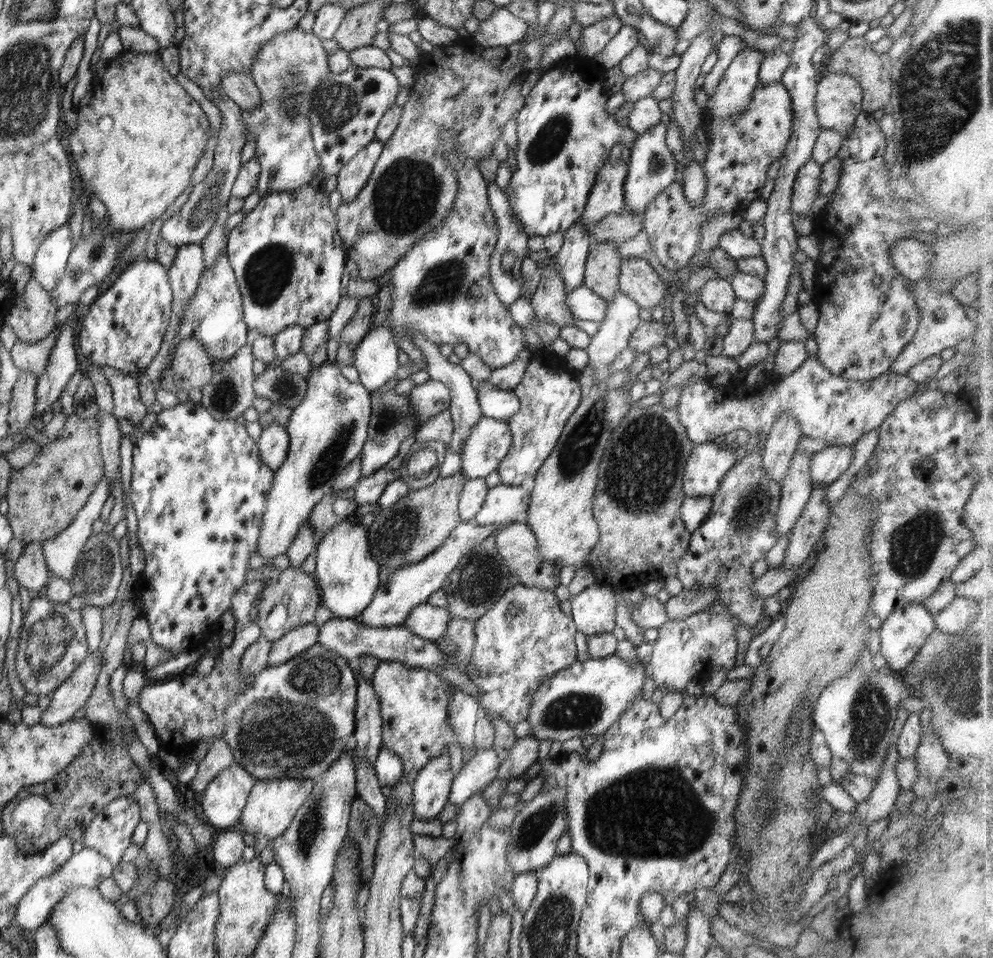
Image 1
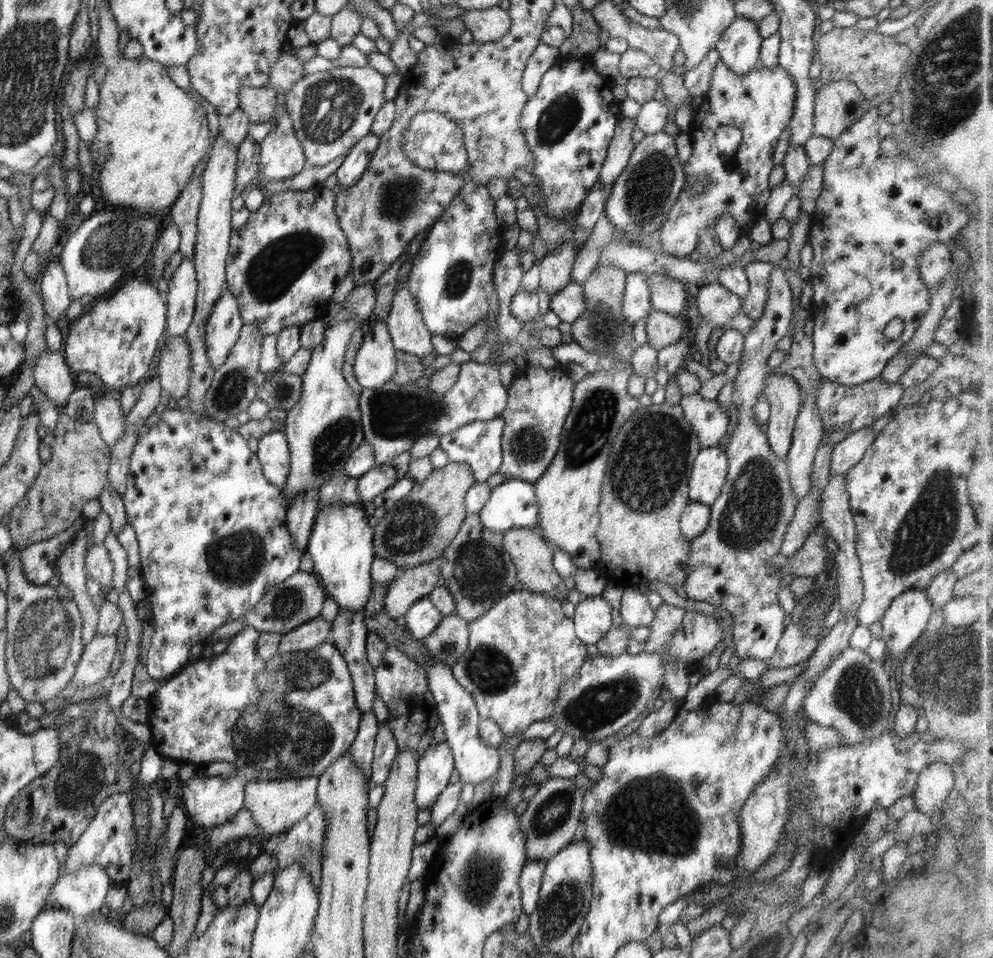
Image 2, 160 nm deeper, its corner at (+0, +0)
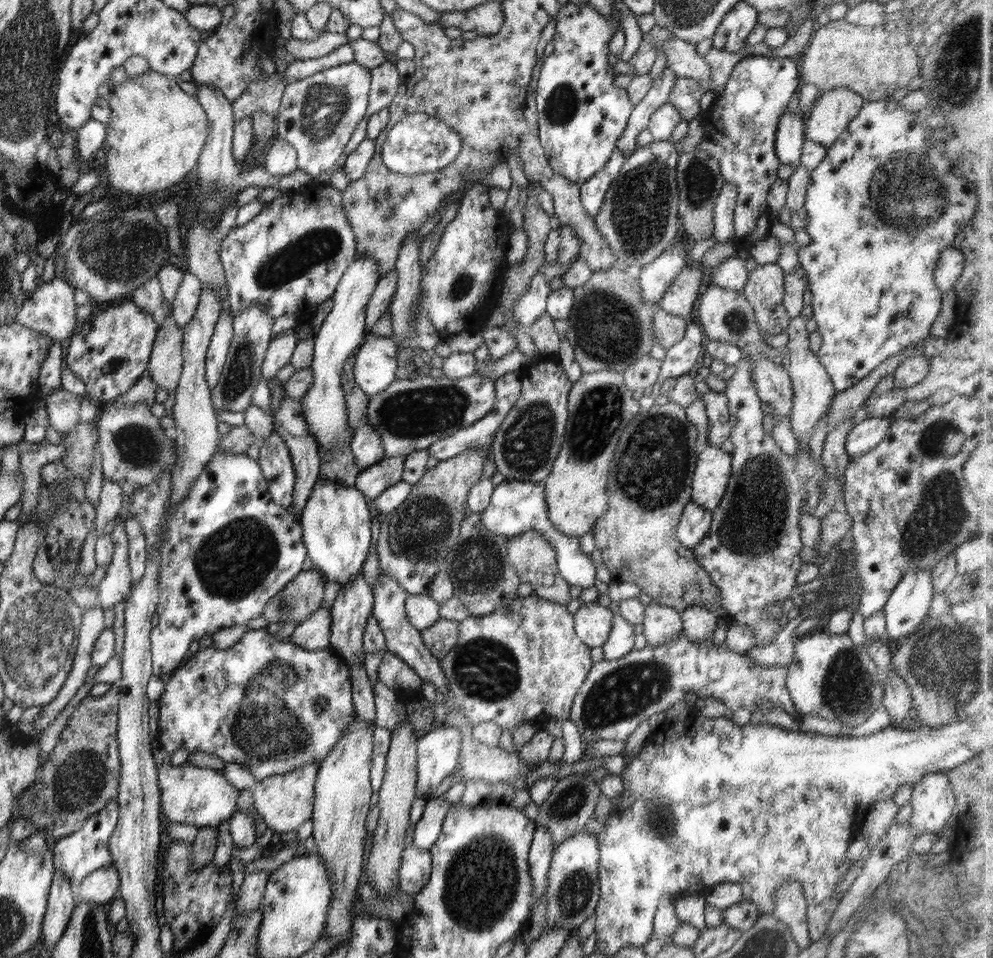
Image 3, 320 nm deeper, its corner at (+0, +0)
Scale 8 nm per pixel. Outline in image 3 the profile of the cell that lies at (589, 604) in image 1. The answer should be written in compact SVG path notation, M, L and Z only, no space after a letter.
M597 601L583 603L573 617L575 633L586 646L598 648L606 642L614 618L610 607L602 607Z

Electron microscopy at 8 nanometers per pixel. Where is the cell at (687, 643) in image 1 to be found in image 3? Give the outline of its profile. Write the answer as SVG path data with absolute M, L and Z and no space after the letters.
M690 606L681 612L683 632L692 642L707 641L713 638L717 628L717 615L701 606Z

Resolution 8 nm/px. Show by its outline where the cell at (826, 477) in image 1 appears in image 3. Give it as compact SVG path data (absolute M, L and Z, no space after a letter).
M891 417L867 418L853 426L846 438L846 454L855 459L870 453L888 436L891 421Z

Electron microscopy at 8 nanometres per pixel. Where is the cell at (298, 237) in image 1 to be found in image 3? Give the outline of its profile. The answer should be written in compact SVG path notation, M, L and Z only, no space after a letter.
M328 186L312 196L286 192L266 203L262 211L243 226L234 227L222 239L219 257L225 272L228 300L235 315L250 305L266 307L276 316L296 314L297 320L313 318L316 308L335 293L344 271L357 257L354 231L342 208L343 191Z

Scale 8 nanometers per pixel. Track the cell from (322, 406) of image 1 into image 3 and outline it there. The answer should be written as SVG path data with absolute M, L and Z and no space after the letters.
M356 257L344 271L335 293L332 296L333 307L324 319L322 326L312 335L314 339L313 361L310 370L313 372L313 383L310 390L300 400L302 402L302 420L308 424L310 436L318 442L318 454L342 452L351 446L354 431L348 427L348 409L346 396L343 393L341 380L346 361L364 342L368 334L365 316L368 301L374 292L381 274L378 263L370 257Z

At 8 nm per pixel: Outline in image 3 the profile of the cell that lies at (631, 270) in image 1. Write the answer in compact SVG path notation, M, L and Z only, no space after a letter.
M686 266L659 300L660 308L688 320L699 297L703 275L700 269Z

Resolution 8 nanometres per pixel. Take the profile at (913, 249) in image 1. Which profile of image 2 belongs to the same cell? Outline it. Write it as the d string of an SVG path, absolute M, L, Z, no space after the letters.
M934 243L927 246L918 259L920 276L928 288L940 284L952 267L952 252L946 243Z

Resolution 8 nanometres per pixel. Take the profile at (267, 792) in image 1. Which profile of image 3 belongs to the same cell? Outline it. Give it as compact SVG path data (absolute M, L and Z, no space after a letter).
M318 763L305 764L292 772L268 777L256 784L252 792L253 805L268 829L276 833L290 832L291 835L301 824L311 820L318 767Z

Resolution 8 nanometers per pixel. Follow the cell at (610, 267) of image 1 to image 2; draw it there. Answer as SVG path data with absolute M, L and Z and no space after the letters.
M598 263L597 268L592 271L592 274L581 286L585 298L585 311L571 326L571 337L574 342L590 352L597 352L597 354L600 354L601 356L615 357L615 360L617 360L618 363L630 359L631 354L633 353L630 344L632 344L632 330L634 324L630 325L623 319L623 296L626 277L627 272L625 270L618 268L617 266L603 266L603 264Z

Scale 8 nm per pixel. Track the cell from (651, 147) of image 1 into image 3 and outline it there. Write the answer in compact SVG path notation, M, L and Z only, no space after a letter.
M670 139L636 147L606 191L606 199L594 220L621 270L628 266L644 268L683 236L677 215L679 190L675 168L679 154L678 143Z

